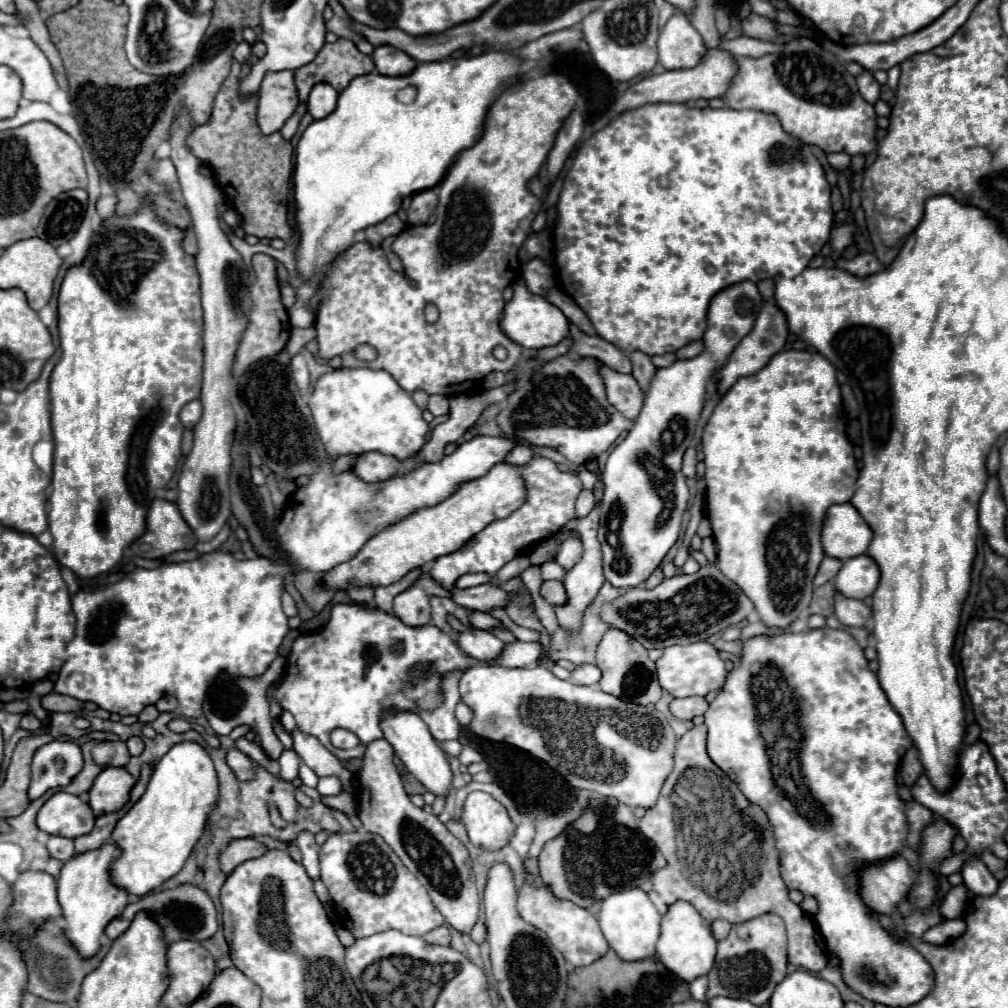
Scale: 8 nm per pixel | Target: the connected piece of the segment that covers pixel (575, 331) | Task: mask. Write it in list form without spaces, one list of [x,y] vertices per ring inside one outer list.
[[[570,324],[570,334],[574,336],[574,348],[572,352],[580,354],[580,356],[590,356],[590,358],[596,358],[600,362],[604,362],[606,366],[614,368],[616,372],[622,372],[622,374],[630,374],[632,372],[632,364],[630,364],[630,358],[618,350],[614,344],[598,338],[598,336],[588,336],[584,334],[578,326]]]

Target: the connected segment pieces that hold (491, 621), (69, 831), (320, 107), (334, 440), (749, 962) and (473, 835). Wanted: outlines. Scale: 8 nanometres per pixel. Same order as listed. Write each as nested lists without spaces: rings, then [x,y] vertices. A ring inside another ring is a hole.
[[[468,612],[468,622],[470,626],[480,628],[480,630],[490,630],[492,626],[500,626],[500,622],[486,612]]]
[[[56,792],[40,808],[36,824],[40,830],[56,836],[78,838],[94,828],[96,816],[88,802],[68,792]]]
[[[316,84],[308,96],[308,112],[320,120],[334,112],[338,102],[338,92],[330,84]]]
[[[336,368],[322,374],[314,390],[310,394],[308,406],[312,410],[312,418],[318,430],[318,436],[326,448],[326,452],[336,460],[344,454],[366,454],[366,452],[380,452],[386,456],[394,456],[396,460],[406,460],[414,456],[424,444],[428,434],[428,422],[422,418],[422,410],[414,404],[412,394],[402,390],[398,382],[386,370],[372,370],[372,368]]]
[[[762,914],[742,924],[734,924],[730,934],[718,942],[718,956],[708,972],[710,988],[708,998],[728,996],[744,998],[756,1006],[768,1002],[774,992],[774,986],[784,980],[788,972],[786,956],[786,932],[782,918],[776,914]]]
[[[472,792],[466,798],[460,822],[464,824],[470,842],[486,850],[502,848],[514,832],[506,808],[486,792]]]

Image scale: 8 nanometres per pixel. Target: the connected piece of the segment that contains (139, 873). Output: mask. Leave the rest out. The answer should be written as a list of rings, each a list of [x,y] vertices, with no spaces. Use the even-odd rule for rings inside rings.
[[[180,742],[174,744],[168,754],[164,754],[152,772],[150,784],[144,792],[144,796],[126,812],[122,820],[118,820],[114,828],[114,836],[110,838],[114,844],[120,846],[122,856],[112,864],[110,878],[114,884],[124,888],[132,896],[146,896],[154,888],[158,888],[162,882],[178,874],[194,850],[196,842],[202,838],[206,822],[210,812],[218,804],[218,776],[214,770],[214,762],[210,754],[198,744],[198,742]]]

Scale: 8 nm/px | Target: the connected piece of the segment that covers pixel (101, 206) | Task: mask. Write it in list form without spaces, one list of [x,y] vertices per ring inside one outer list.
[[[100,196],[100,200],[96,202],[96,208],[102,218],[108,218],[114,214],[114,204],[116,204],[114,196]]]

